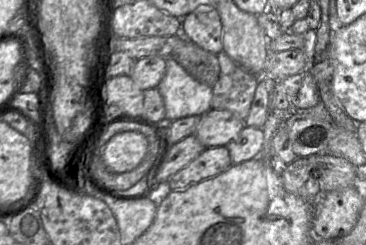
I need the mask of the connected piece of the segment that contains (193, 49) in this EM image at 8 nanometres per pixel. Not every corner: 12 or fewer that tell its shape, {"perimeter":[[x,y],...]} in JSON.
{"perimeter":[[183,38],[171,52],[196,81],[213,87],[217,54]]}

